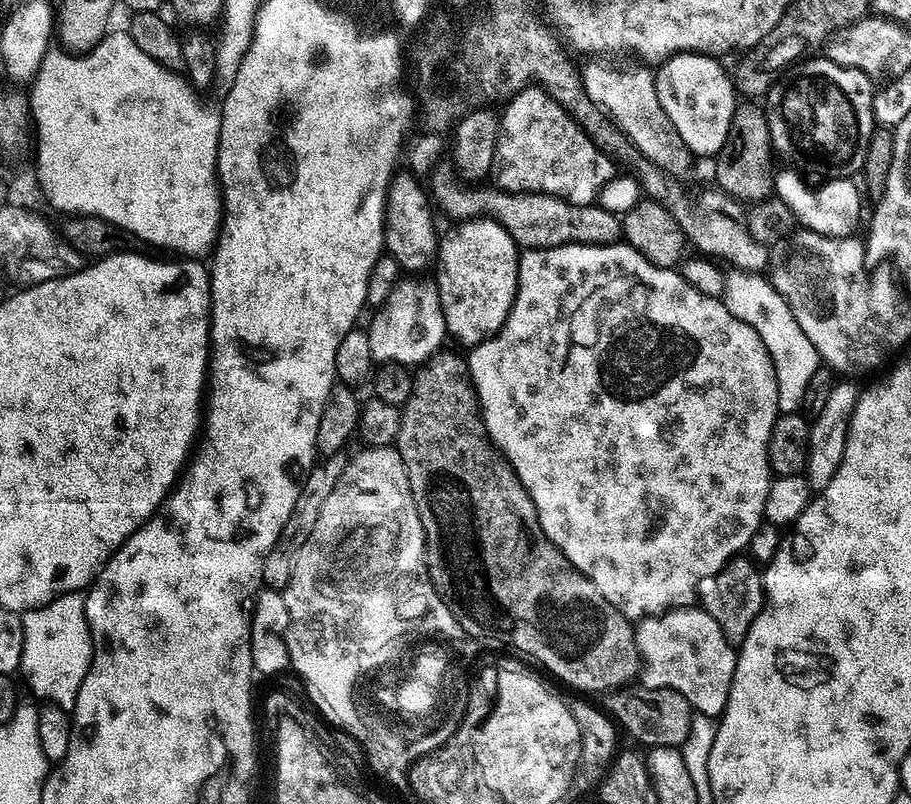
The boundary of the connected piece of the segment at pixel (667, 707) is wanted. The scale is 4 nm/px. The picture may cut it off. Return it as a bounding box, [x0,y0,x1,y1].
[603,686,694,748]

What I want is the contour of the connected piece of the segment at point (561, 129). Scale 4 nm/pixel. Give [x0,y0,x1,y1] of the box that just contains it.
[491,87,618,204]

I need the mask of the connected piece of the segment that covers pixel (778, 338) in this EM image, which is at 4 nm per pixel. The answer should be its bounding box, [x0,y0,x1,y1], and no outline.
[722,268,822,413]

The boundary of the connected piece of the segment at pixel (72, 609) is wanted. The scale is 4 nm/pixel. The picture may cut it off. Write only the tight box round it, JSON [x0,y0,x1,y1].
[19,592,92,709]

